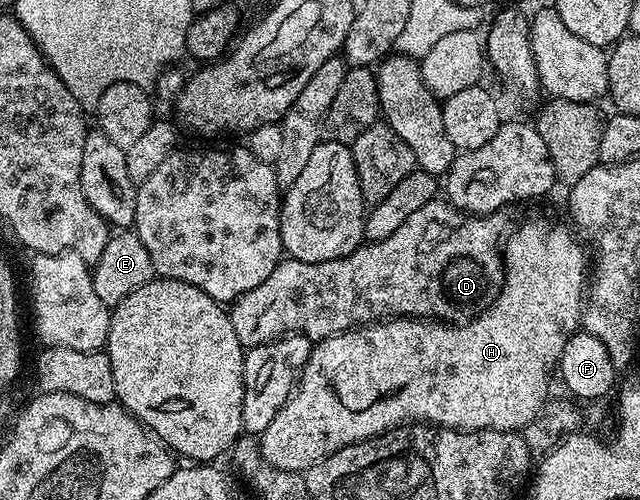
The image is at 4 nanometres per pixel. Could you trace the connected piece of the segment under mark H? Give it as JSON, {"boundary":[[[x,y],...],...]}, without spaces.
{"boundary":[[[530,218],[527,222],[520,223],[511,234],[509,231],[504,242],[502,291],[498,293],[498,299],[487,310],[482,311],[477,318],[471,318],[457,324],[425,318],[387,318],[368,322],[364,326],[355,326],[352,330],[345,330],[339,334],[328,336],[320,342],[313,343],[310,347],[308,360],[304,364],[304,368],[298,373],[298,381],[294,384],[294,391],[288,396],[284,408],[280,408],[280,412],[276,412],[272,424],[268,424],[268,428],[264,428],[264,432],[257,439],[264,460],[276,468],[305,472],[340,448],[351,446],[357,442],[367,442],[369,438],[380,436],[388,430],[397,430],[398,427],[407,424],[429,424],[443,426],[449,430],[512,430],[522,432],[525,431],[527,426],[537,423],[539,421],[538,413],[545,408],[546,397],[550,394],[550,373],[552,375],[555,373],[570,335],[579,333],[584,291],[588,286],[587,247],[579,241],[575,231],[565,221],[563,222],[553,222],[550,218]]]}

